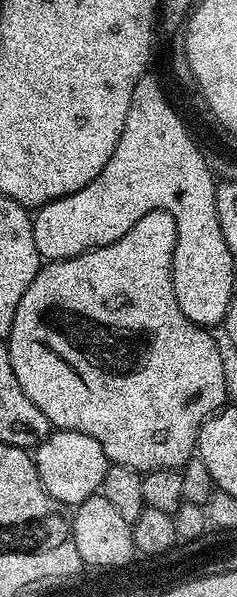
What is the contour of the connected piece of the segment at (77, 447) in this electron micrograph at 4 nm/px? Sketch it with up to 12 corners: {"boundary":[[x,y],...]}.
{"boundary":[[49,433],[34,460],[65,507],[101,492],[110,464],[98,439]]}

